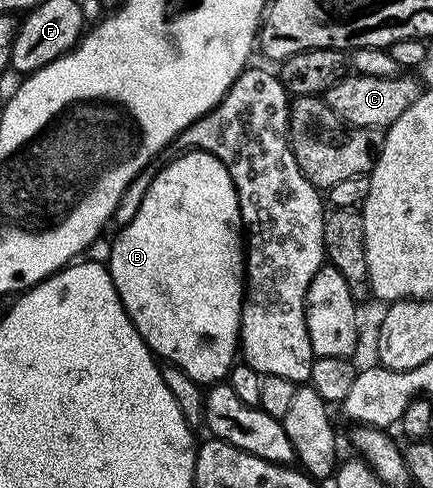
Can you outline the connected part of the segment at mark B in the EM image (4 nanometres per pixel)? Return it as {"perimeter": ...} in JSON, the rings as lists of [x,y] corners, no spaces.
{"perimeter":[[[189,149],[182,152],[181,156],[169,162],[159,173],[153,175],[152,183],[127,226],[120,228],[116,233],[117,240],[109,251],[107,266],[109,276],[119,293],[119,297],[125,306],[125,312],[131,317],[135,329],[143,337],[150,351],[158,360],[166,364],[178,367],[187,377],[191,377],[196,383],[212,385],[220,383],[228,376],[230,369],[239,355],[239,340],[241,337],[241,304],[245,297],[245,251],[243,250],[243,224],[241,210],[237,200],[237,190],[228,169],[213,154],[205,151]]]}

